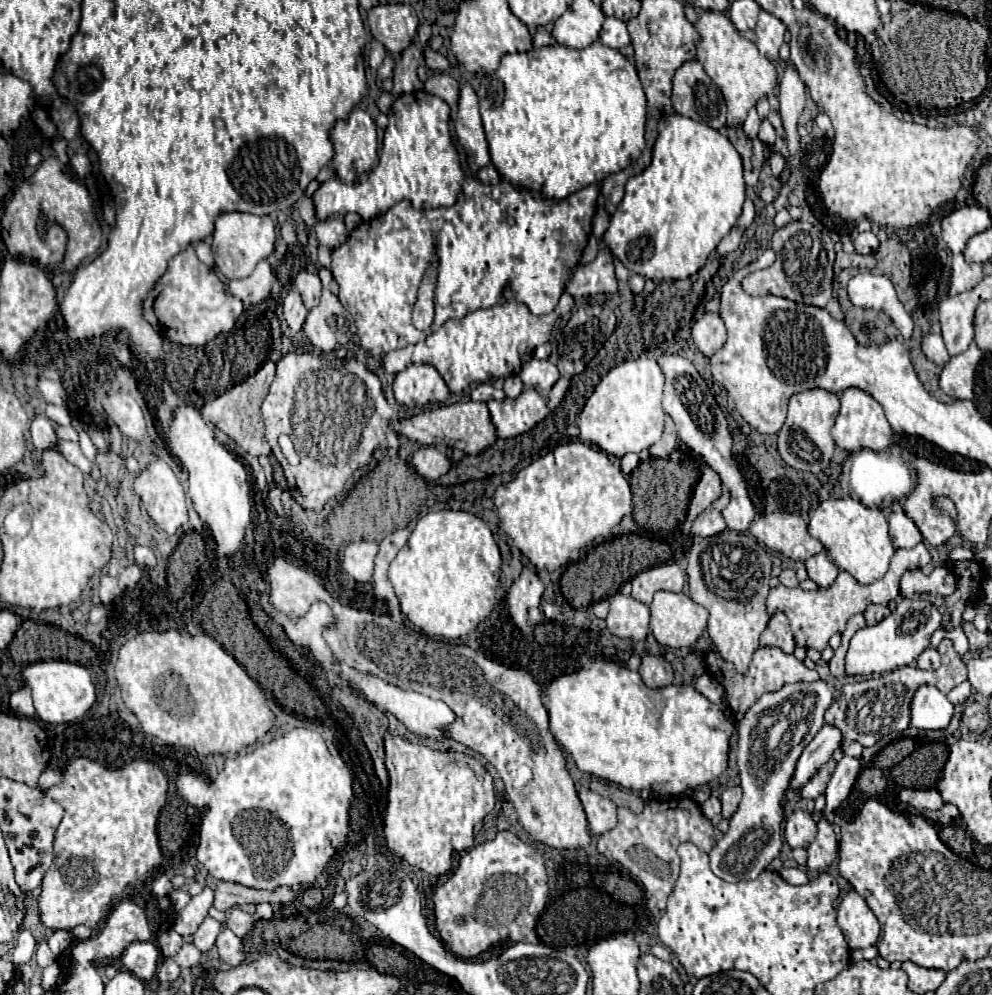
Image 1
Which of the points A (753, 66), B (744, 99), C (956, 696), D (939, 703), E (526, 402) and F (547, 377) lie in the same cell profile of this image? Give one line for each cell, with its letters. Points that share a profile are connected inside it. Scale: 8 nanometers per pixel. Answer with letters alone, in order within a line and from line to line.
A B
C
D
E
F

